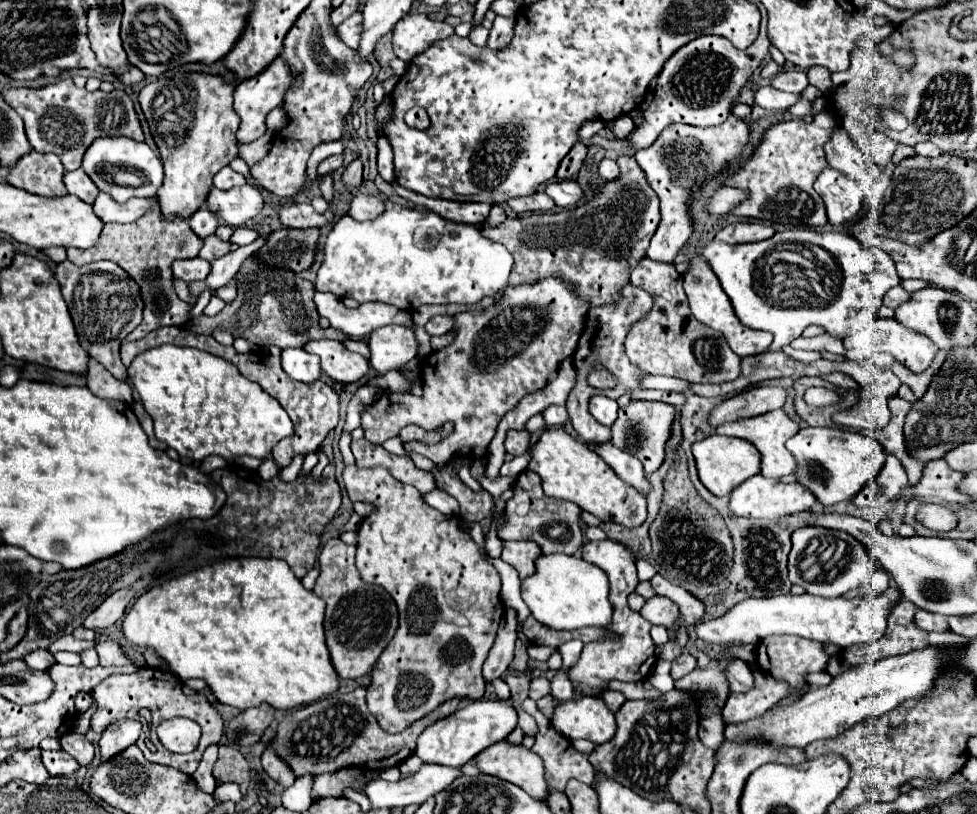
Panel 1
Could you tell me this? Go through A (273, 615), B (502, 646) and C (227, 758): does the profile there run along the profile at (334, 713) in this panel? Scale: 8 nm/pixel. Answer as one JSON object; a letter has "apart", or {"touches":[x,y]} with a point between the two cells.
{"A":{"touches":[311,702]},"B":"apart","C":"apart"}

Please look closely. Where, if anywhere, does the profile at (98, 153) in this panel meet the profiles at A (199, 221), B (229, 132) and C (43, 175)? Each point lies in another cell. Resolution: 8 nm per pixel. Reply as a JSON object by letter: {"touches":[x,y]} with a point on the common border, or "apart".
{"A":"apart","B":{"touches":[162,174]},"C":"apart"}

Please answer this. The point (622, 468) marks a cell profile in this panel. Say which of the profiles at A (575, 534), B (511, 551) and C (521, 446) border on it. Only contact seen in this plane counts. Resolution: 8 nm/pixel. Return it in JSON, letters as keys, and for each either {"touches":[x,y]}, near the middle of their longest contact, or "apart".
{"A":"apart","B":"apart","C":"apart"}

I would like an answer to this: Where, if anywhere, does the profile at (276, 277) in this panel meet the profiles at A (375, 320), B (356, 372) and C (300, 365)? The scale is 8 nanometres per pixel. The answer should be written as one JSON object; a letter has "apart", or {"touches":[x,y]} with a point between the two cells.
{"A":{"touches":[316,305]},"B":{"touches":[322,338]},"C":{"touches":[292,347]}}

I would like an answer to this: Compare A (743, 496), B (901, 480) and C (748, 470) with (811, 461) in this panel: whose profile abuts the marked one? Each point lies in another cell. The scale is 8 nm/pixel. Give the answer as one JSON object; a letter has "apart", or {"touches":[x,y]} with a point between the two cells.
{"A":{"touches":[808,490]},"B":{"touches":[873,476]},"C":"apart"}

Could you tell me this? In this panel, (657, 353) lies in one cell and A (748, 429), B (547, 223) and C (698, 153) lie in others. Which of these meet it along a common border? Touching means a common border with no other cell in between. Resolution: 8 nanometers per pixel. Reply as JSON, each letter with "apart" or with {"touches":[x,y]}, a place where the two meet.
{"A":"apart","B":{"touches":[634,267]},"C":{"touches":[659,260]}}

